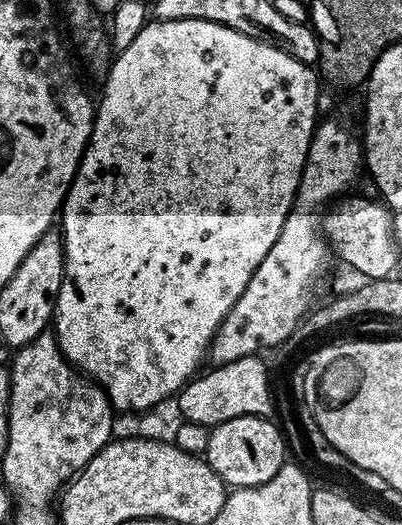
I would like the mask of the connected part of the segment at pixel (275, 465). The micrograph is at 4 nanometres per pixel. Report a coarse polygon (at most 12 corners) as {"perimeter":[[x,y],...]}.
{"perimeter":[[265,416],[210,429],[205,459],[232,489],[261,486],[285,462]]}

